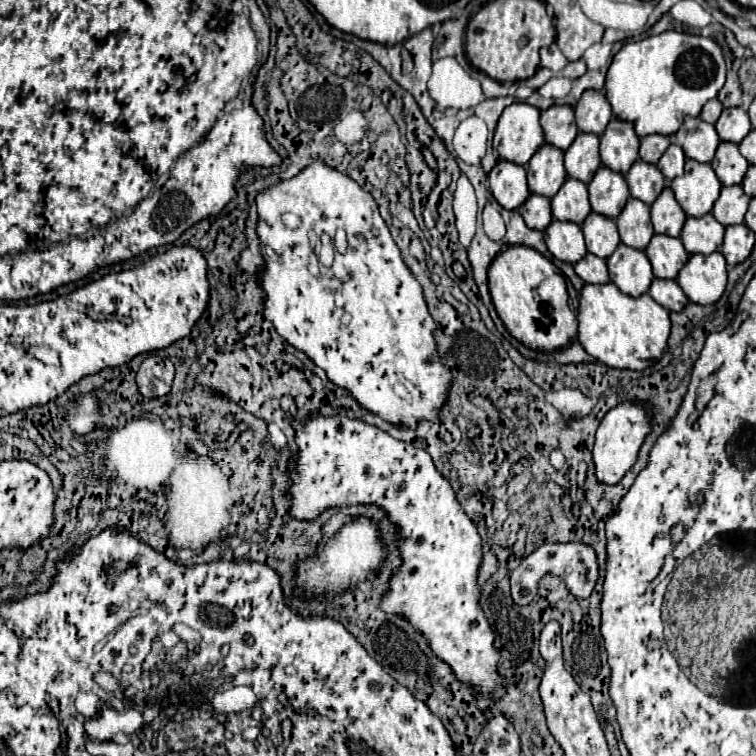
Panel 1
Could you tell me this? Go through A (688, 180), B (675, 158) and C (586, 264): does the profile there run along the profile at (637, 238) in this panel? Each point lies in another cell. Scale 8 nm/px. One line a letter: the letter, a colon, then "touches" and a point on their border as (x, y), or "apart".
A: apart
B: apart
C: apart

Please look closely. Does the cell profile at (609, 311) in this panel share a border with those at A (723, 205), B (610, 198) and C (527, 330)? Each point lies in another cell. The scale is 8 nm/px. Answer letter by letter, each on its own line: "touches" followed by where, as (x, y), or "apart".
A: apart
B: apart
C: touches (576, 314)

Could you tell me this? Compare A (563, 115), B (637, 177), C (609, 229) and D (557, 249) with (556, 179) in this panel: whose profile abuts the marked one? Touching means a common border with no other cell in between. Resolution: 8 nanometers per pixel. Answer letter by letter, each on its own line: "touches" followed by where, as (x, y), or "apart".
A: touches (554, 146)
B: apart
C: apart
D: apart

